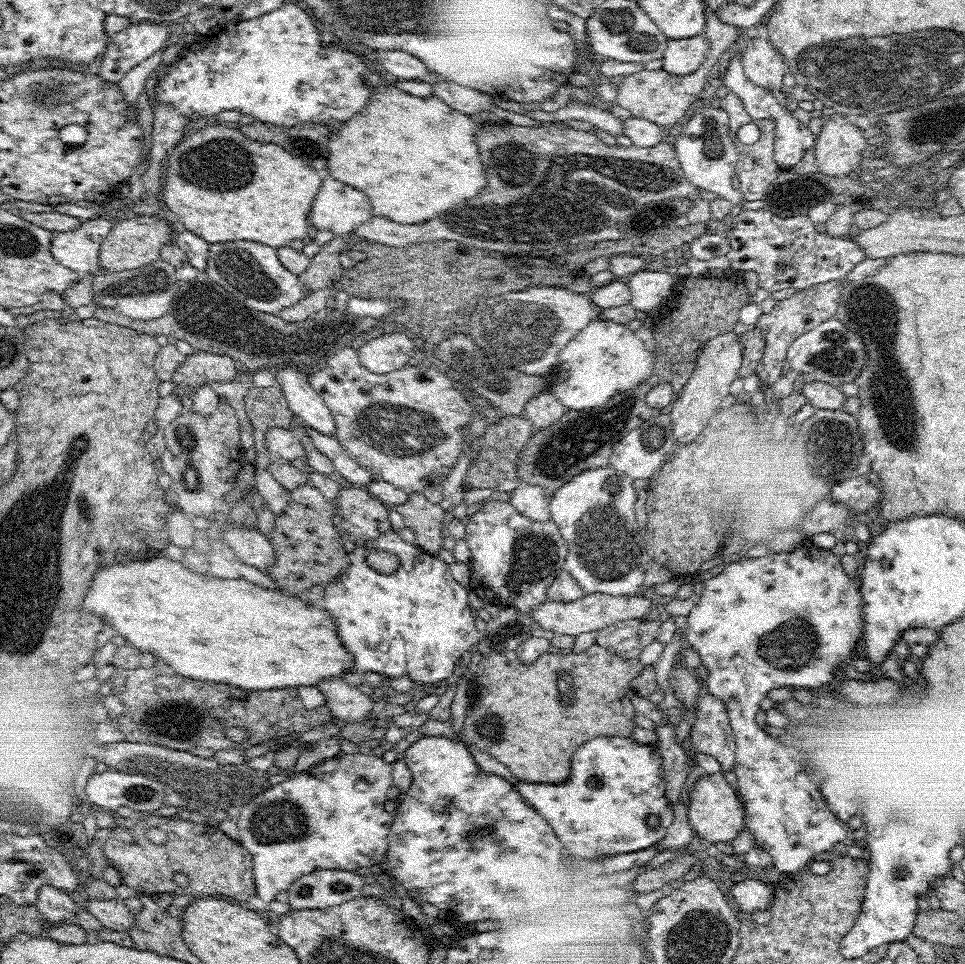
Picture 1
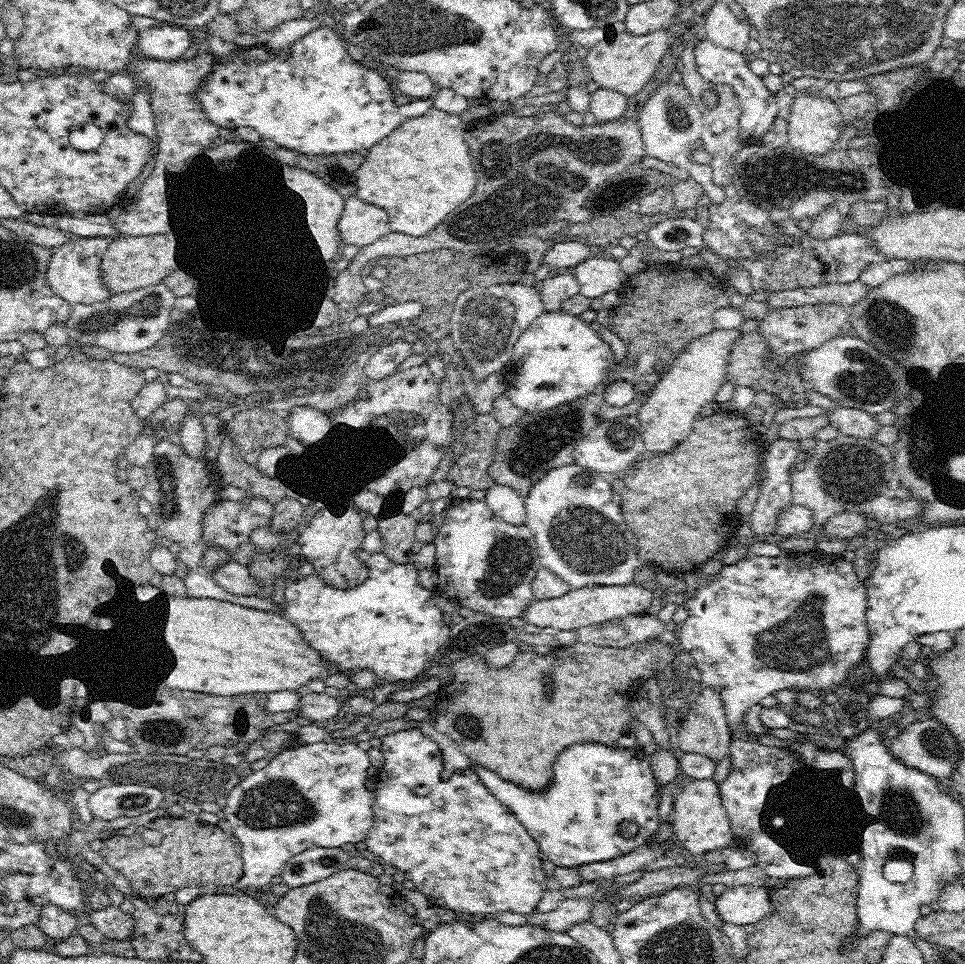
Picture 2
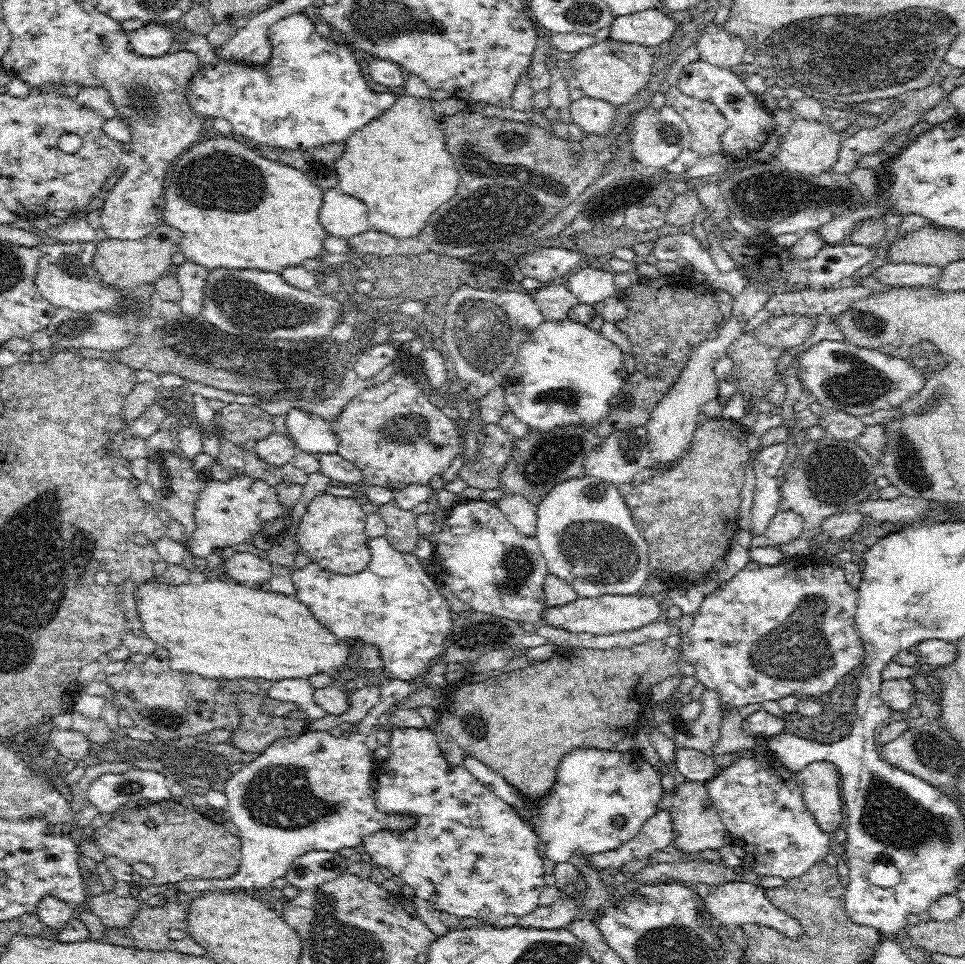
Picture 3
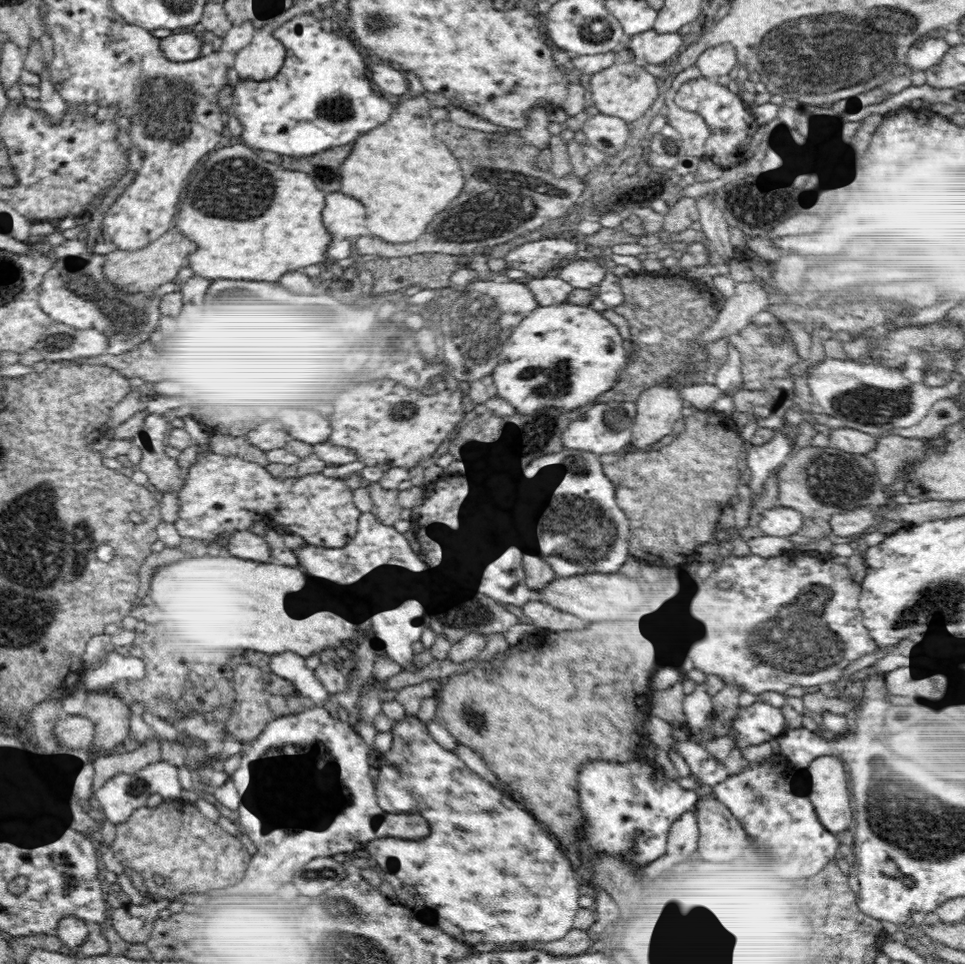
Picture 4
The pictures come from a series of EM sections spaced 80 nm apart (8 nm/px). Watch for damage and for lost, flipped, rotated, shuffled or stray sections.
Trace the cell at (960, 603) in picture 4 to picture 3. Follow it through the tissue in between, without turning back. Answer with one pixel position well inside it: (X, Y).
(908, 844)

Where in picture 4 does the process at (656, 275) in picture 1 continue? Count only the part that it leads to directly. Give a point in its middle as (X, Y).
(584, 275)

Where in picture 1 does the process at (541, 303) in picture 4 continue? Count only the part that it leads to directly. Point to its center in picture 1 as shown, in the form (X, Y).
(614, 295)

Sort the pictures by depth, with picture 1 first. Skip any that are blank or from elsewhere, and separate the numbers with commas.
1, 2, 3, 4

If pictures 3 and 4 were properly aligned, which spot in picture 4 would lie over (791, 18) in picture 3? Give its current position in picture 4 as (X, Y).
(771, 24)

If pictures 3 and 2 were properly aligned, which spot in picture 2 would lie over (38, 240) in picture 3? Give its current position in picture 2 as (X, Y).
(51, 235)

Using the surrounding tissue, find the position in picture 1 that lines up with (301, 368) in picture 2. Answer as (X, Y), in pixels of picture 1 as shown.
(291, 349)

